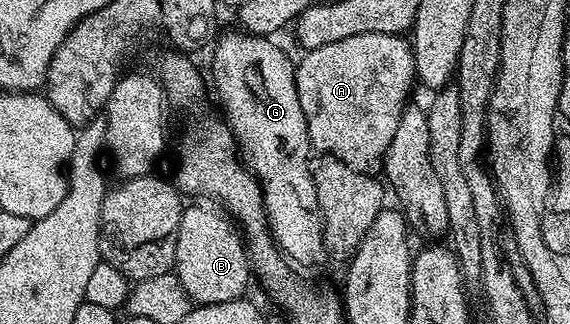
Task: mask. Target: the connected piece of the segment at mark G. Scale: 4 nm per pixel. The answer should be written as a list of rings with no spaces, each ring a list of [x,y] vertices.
[[[236,30],[237,32],[229,32],[226,36],[218,35],[216,37],[217,45],[213,48],[213,84],[217,87],[217,96],[221,99],[221,104],[225,107],[223,119],[229,126],[230,132],[233,133],[234,140],[237,141],[241,163],[245,165],[253,174],[254,180],[257,181],[263,194],[263,202],[265,203],[265,217],[269,223],[269,233],[273,236],[273,243],[281,249],[282,253],[294,265],[302,264],[305,268],[313,268],[316,264],[321,264],[327,260],[327,255],[324,248],[324,230],[321,222],[321,214],[319,208],[319,198],[316,197],[316,182],[314,180],[314,169],[309,166],[308,152],[311,152],[309,142],[309,131],[307,130],[307,122],[303,114],[303,106],[299,106],[299,94],[297,93],[297,78],[295,75],[295,64],[289,56],[277,44],[272,44],[272,39],[264,36],[250,36],[244,30]]]

